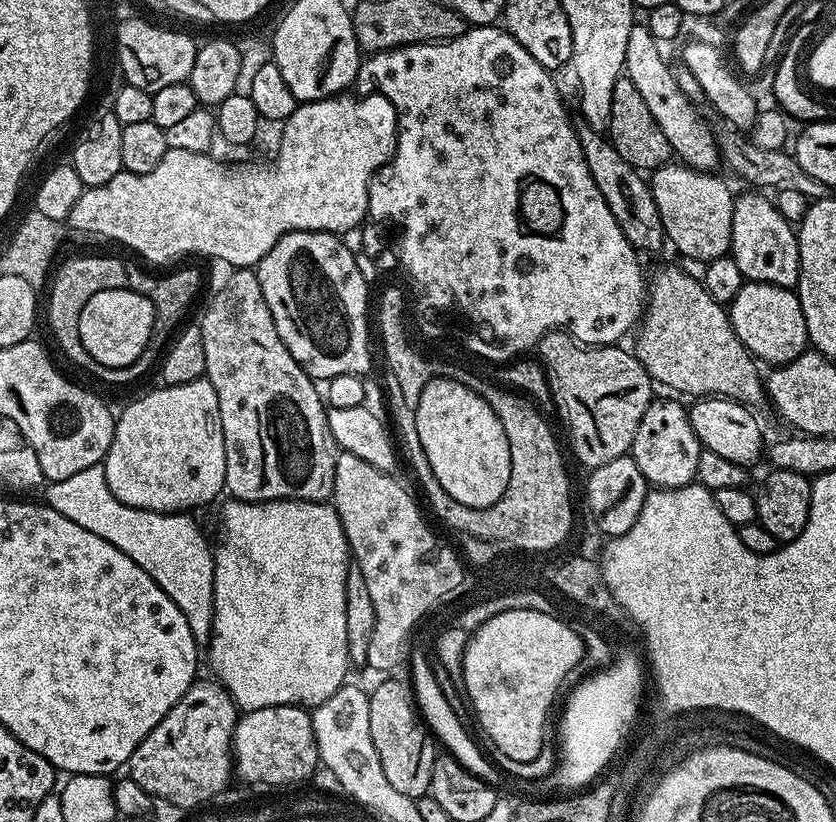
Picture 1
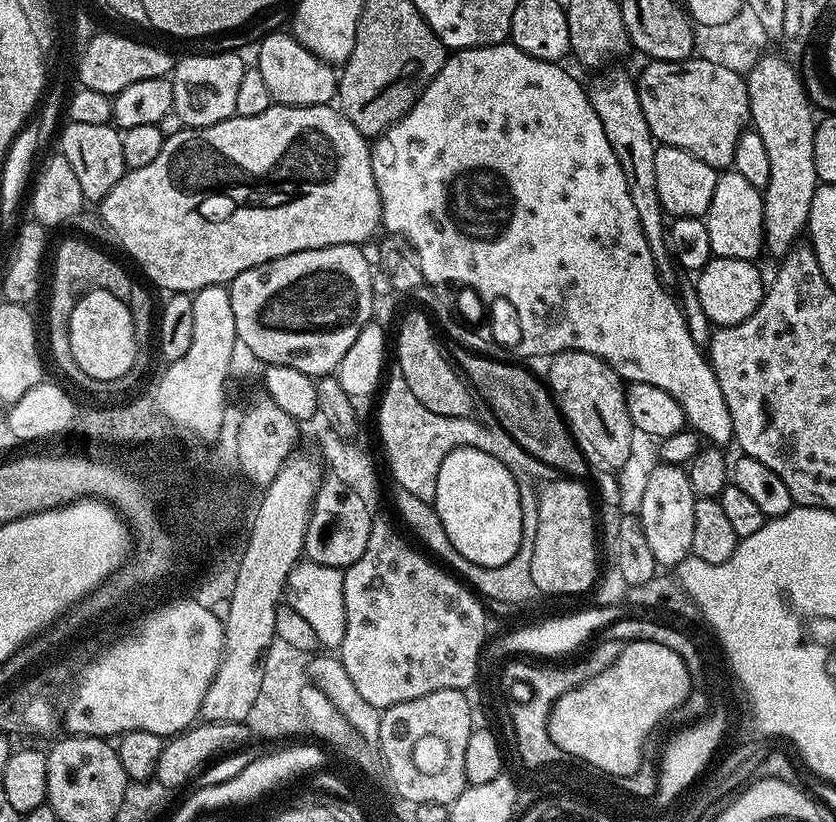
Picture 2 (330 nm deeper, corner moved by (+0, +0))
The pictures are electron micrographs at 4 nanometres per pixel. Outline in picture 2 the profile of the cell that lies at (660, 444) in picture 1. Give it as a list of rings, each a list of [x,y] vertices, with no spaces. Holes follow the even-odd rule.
[[[663,462],[657,465],[657,468],[644,480],[638,515],[642,522],[642,530],[646,530],[646,543],[650,545],[657,565],[661,569],[672,570],[687,556],[692,555],[694,506],[698,497],[690,486],[687,471],[681,465]]]

